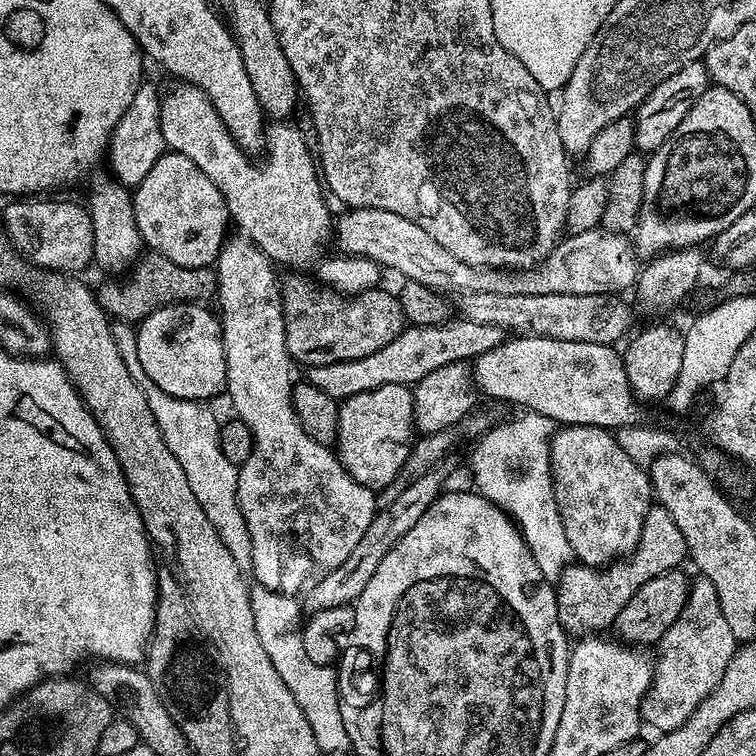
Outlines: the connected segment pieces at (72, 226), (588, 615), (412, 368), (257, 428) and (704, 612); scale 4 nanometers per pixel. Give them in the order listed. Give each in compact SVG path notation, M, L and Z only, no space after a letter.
M16 198L4 208L3 231L7 232L13 248L33 266L45 270L59 270L65 274L80 274L92 260L92 248L97 247L98 237L91 211L80 204L68 200L32 200L36 198Z
M649 508L640 541L631 556L603 568L589 568L587 564L573 562L564 569L555 590L558 618L565 633L572 638L583 638L611 629L622 606L630 602L630 598L647 580L679 569L687 555L686 538L682 538L682 530L678 530L674 518L670 518L665 508Z
M449 318L445 324L434 326L408 326L398 338L394 338L394 342L386 342L382 350L374 350L374 354L366 354L366 358L308 368L306 380L339 402L366 390L378 390L378 386L414 386L426 378L426 374L438 370L438 366L475 361L476 357L494 350L494 346L504 343L505 339L505 329L463 318Z
M243 234L234 236L225 239L214 265L214 296L217 301L220 299L218 319L224 338L226 392L232 395L232 408L236 411L233 413L252 431L250 458L238 468L238 506L246 518L246 530L250 534L250 572L256 575L255 583L275 592L296 594L321 576L330 574L330 570L338 570L338 566L350 558L354 546L358 546L362 534L366 534L370 522L376 517L377 493L354 482L340 465L340 457L335 451L329 445L314 442L312 435L296 419L292 405L294 361L286 346L284 302L278 280L276 284L277 269L273 260L254 241Z
M703 578L693 579L686 606L682 614L678 614L678 622L666 630L655 649L652 685L640 707L641 721L647 727L649 724L657 728L655 731L660 734L682 726L712 693L714 686L722 682L722 674L726 674L726 666L730 666L730 658L736 653L737 647L734 630L730 630L722 615L722 602L718 602L714 582Z

